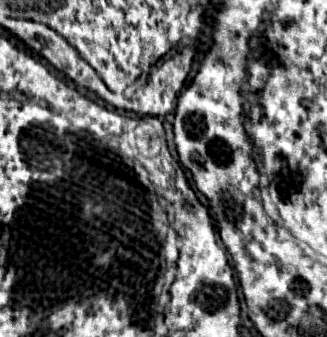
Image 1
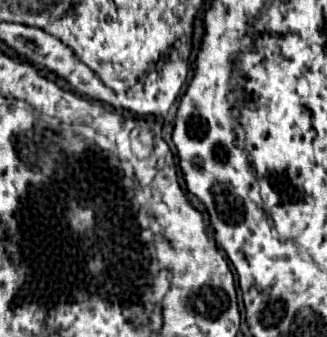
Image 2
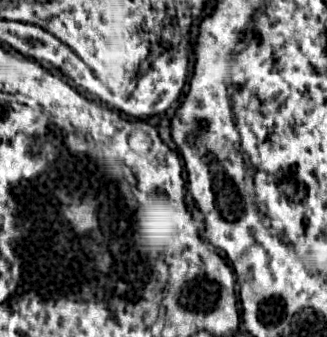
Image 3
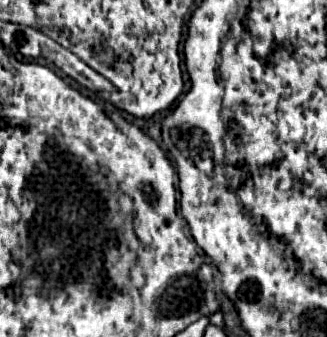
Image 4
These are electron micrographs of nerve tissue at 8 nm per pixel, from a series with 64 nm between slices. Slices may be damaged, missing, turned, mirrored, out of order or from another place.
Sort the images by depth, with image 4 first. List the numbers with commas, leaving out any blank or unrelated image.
4, 3, 2, 1

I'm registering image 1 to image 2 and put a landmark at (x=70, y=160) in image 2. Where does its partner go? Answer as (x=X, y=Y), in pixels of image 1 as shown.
(x=78, y=158)

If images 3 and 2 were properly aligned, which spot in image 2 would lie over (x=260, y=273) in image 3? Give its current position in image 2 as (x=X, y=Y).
(x=259, y=275)

